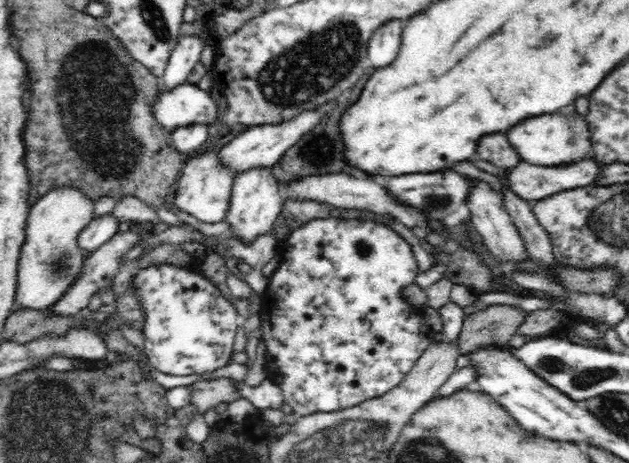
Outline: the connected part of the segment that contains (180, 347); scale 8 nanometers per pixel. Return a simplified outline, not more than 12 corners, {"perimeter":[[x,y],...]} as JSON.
{"perimeter":[[168,264],[132,281],[152,367],[211,374],[242,320],[202,272]]}

